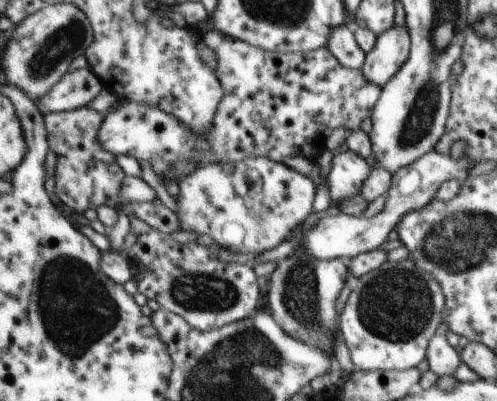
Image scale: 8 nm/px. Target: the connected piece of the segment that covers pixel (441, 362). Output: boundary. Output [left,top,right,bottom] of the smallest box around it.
[427,321,462,376]

